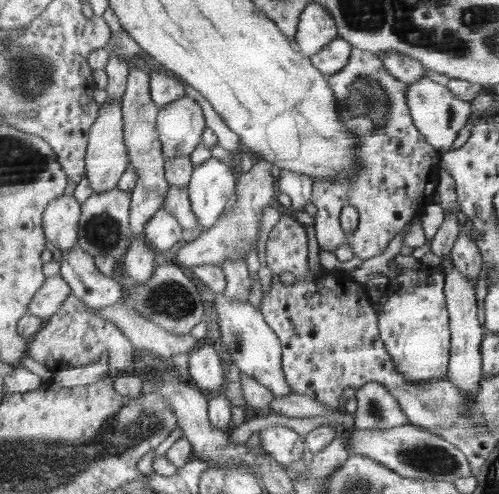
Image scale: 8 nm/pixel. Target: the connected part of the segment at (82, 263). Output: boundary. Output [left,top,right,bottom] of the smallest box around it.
[61,245,123,308]

